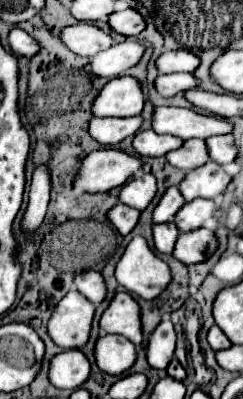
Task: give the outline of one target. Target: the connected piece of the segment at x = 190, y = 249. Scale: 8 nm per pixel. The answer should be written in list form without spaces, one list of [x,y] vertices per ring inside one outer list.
[[[200,227],[188,233],[180,233],[172,255],[184,265],[190,265],[190,263],[204,261],[210,253],[214,253],[214,249],[216,249],[214,233],[206,227]]]

